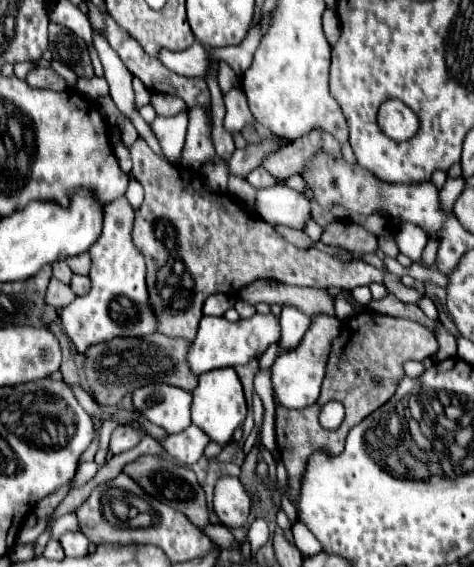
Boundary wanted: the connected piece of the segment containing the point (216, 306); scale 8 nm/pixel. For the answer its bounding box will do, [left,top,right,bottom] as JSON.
[202,293,234,317]

